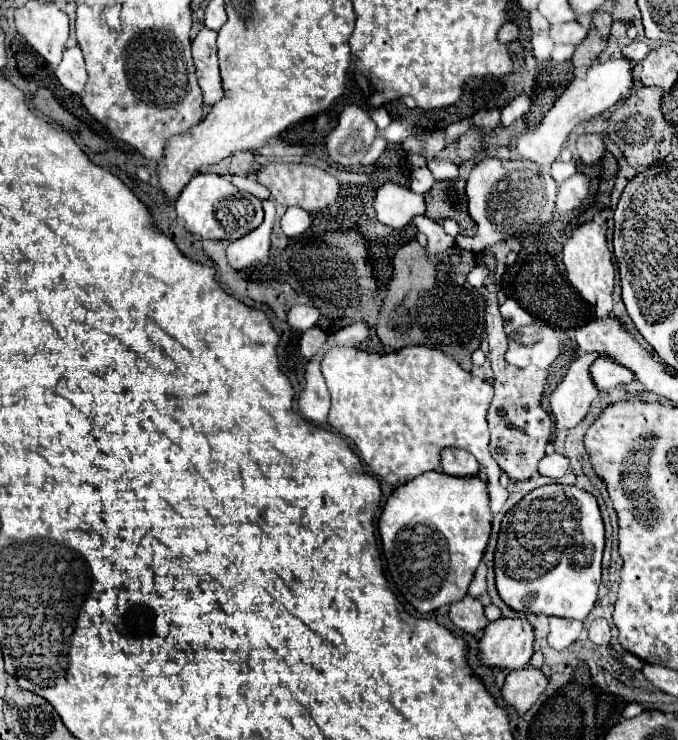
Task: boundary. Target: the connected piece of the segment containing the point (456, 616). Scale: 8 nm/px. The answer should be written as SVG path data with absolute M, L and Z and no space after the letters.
M469 595L451 605L449 617L461 631L465 631L469 635L483 631L487 625L487 619L483 615L483 605L479 603L479 599L473 599Z

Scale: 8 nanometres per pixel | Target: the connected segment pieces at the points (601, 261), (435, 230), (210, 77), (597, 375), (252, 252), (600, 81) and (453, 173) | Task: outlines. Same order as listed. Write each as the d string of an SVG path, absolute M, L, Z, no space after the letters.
M589 221L585 225L579 225L571 239L563 247L563 265L565 265L565 277L569 285L585 299L589 305L595 305L595 297L599 291L611 293L613 281L615 281L615 267L611 261L611 251L607 247L607 227L599 225L595 221Z
M417 217L413 223L419 231L423 231L427 235L427 239L429 239L427 251L429 253L441 253L441 251L449 249L455 243L455 239L451 235L447 235L439 223L435 223L427 217Z
M201 29L193 39L193 61L197 67L199 87L203 91L203 103L213 105L223 95L221 77L219 77L219 61L217 61L217 31Z
M605 357L595 359L593 365L589 367L589 373L591 373L591 379L599 391L633 381L633 373L629 369L625 369L623 365L617 365L611 359L605 359Z
M271 199L263 201L265 209L265 221L249 235L229 243L227 247L227 259L233 269L245 269L255 263L269 263L269 235L275 219L275 205Z
M613 57L601 65L591 65L587 75L583 79L573 79L571 85L563 91L563 95L553 103L551 111L541 119L541 123L527 133L521 133L517 137L517 151L523 159L529 159L533 163L551 165L559 159L561 147L567 141L567 135L577 127L577 123L597 117L605 109L613 107L619 99L627 97L633 87L633 75L631 75L631 63L623 57Z
M435 157L435 159L427 161L427 167L429 167L429 171L433 173L433 177L437 181L459 177L459 165L453 163L451 159L439 159L439 157Z

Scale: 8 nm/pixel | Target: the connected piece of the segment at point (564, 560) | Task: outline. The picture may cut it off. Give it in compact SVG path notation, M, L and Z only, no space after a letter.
M545 485L527 493L513 505L499 529L495 547L495 587L499 597L517 613L565 613L567 619L585 621L591 613L601 585L601 557L605 547L605 529L597 501L591 493L575 485Z

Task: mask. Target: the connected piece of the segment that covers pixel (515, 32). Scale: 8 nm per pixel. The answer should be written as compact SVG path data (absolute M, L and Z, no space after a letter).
M505 23L503 27L501 27L501 31L499 31L499 39L503 41L503 43L509 43L509 41L513 41L513 39L517 39L519 37L519 27L515 25L515 23Z

